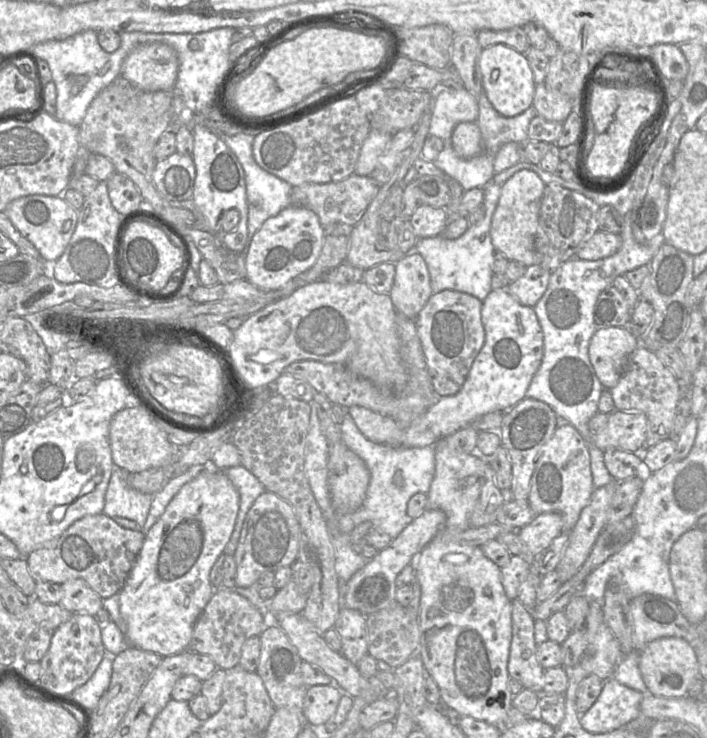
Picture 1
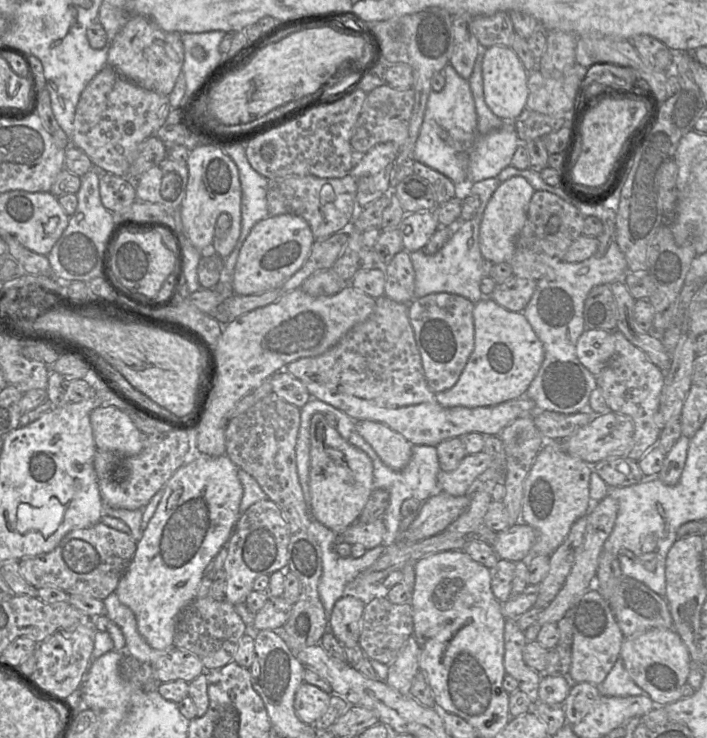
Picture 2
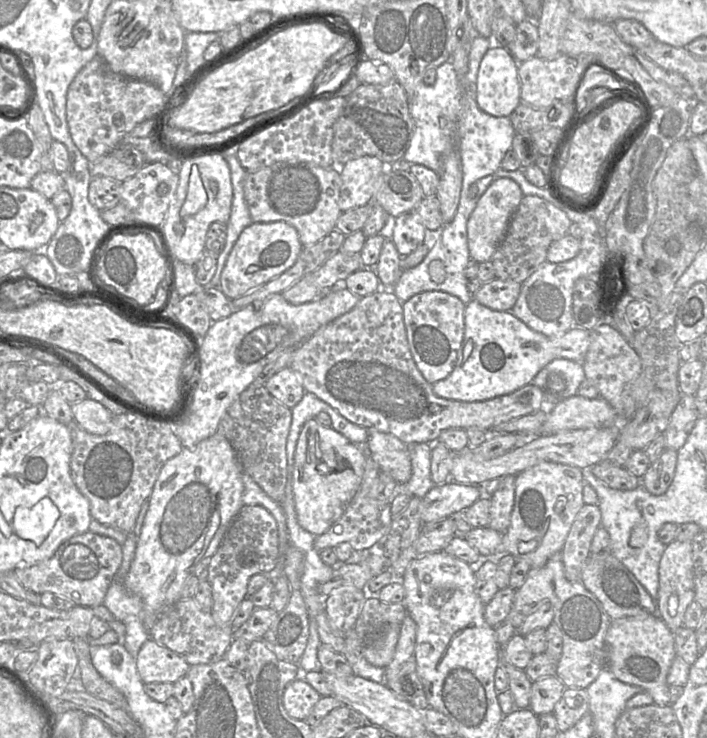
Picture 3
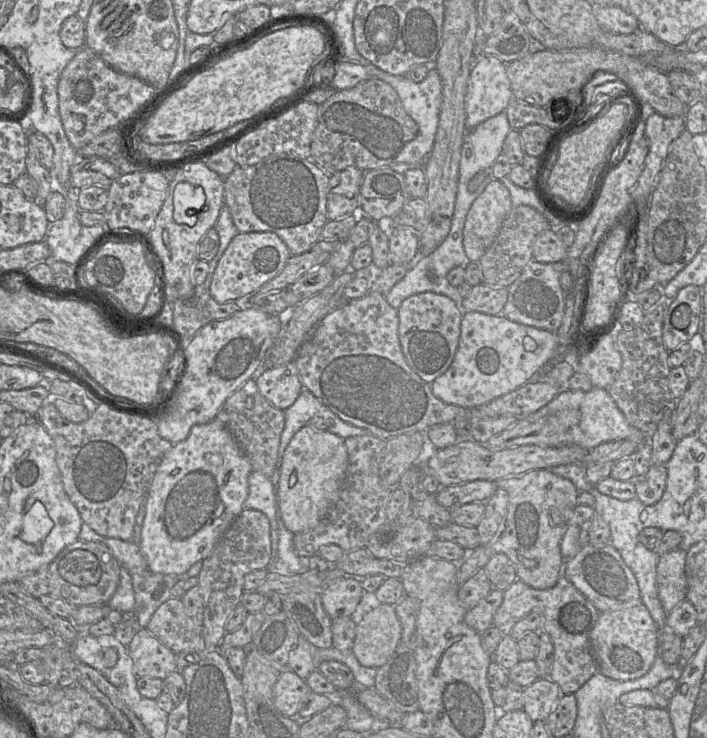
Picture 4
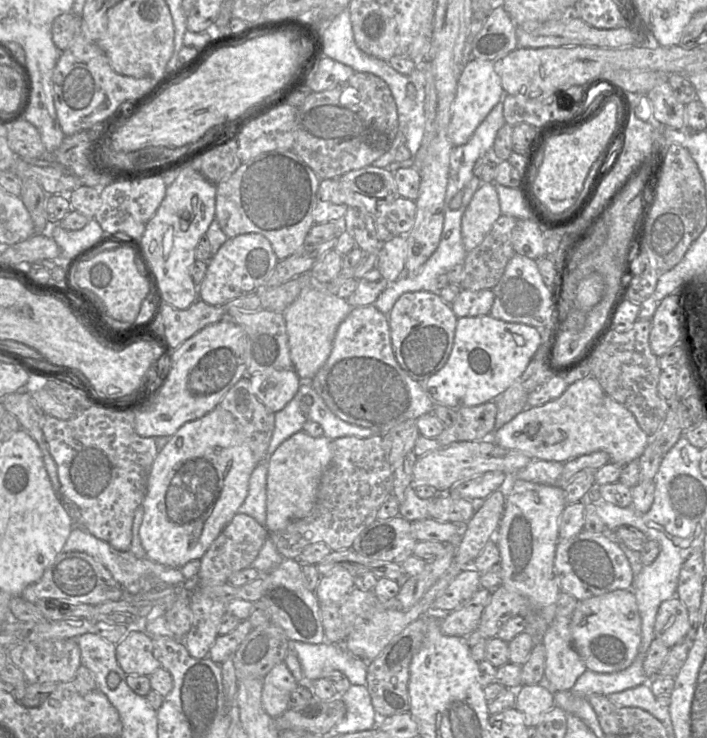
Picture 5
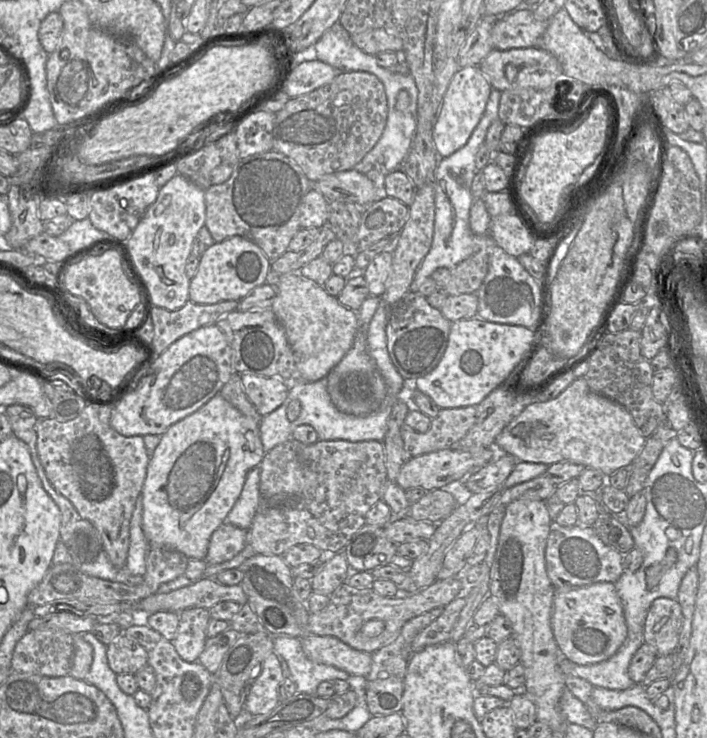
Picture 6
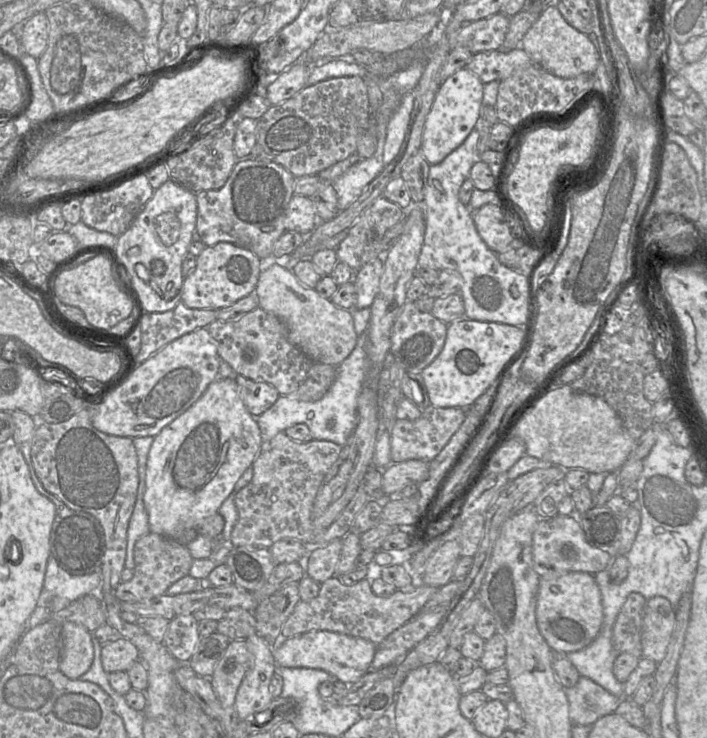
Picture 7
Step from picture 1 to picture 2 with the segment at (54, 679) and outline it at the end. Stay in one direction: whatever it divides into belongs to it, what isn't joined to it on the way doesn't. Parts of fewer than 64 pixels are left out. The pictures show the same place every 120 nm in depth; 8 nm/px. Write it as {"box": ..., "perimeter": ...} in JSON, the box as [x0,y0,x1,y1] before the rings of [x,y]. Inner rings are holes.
{"box":[28,627,94,699],"perimeter":[[[78,627],[74,631],[58,631],[37,645],[34,652],[36,666],[32,675],[28,675],[32,682],[47,694],[63,699],[78,689],[83,676],[92,662],[94,649],[94,628]]]}

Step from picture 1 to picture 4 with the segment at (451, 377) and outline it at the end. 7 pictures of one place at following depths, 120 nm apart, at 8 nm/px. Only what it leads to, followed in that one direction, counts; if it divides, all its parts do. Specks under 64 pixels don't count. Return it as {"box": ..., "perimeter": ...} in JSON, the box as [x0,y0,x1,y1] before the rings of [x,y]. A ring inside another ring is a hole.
{"box":[398,291,463,382],"perimeter":[[[426,291],[407,297],[398,312],[398,336],[404,357],[422,380],[433,382],[452,363],[460,337],[463,309],[449,297]]]}

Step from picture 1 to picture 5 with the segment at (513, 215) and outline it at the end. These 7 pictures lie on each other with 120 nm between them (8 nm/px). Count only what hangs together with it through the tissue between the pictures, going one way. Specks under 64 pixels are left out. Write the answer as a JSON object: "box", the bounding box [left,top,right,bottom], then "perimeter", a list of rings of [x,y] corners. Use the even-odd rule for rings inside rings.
{"box":[461,182,501,252],"perimeter":[[[481,182],[461,220],[462,241],[467,252],[483,241],[501,215],[495,185]]]}

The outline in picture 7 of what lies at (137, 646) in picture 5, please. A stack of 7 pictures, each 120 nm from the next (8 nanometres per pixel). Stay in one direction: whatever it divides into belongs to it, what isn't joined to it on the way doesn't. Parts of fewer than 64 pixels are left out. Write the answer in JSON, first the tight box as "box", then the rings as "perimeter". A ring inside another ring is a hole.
{"box":[101,638,140,674],"perimeter":[[[125,638],[103,645],[101,649],[102,666],[108,674],[126,672],[138,660],[140,660],[138,649]]]}

